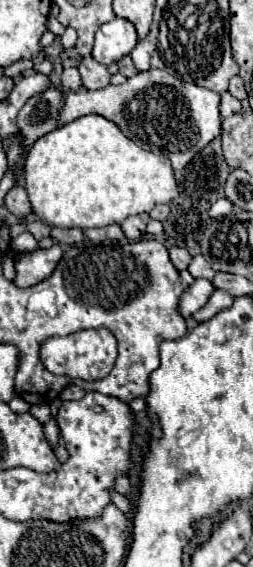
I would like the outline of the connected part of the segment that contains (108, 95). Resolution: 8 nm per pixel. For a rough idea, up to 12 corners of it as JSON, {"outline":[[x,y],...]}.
{"outline":[[165,70],[69,92],[61,124],[115,122],[183,170],[221,134],[221,96]]}

